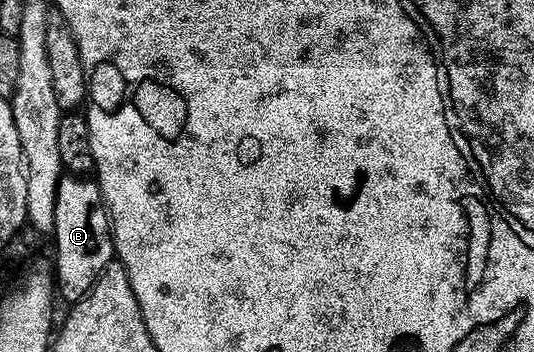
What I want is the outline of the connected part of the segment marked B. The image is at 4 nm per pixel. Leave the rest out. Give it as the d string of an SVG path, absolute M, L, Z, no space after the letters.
M63 175L56 186L54 211L54 260L52 271L56 292L69 302L84 299L92 290L98 275L115 259L114 233L110 226L110 213L102 200L98 181L85 176Z

